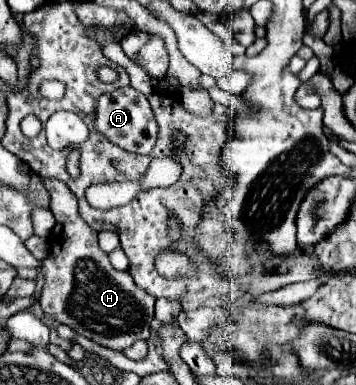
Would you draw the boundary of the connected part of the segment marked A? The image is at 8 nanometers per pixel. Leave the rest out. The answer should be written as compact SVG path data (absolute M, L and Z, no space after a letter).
M125 86L119 90L113 90L109 94L99 96L97 110L95 110L95 130L103 134L109 142L117 144L119 148L135 154L149 154L157 140L157 124L153 110L149 106L149 100L145 94L135 90L133 86Z

